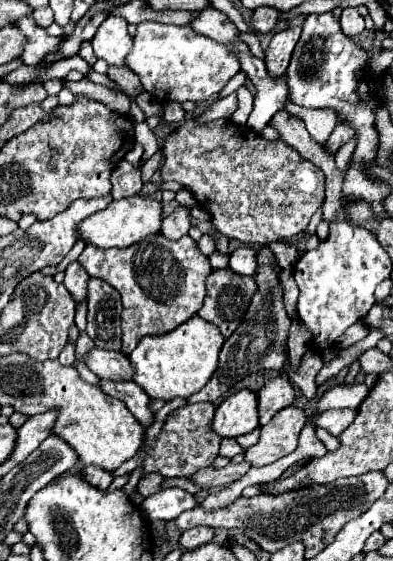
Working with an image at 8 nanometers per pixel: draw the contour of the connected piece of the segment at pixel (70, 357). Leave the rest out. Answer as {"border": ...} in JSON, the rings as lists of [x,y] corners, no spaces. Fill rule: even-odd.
{"border":[[[68,341],[67,345],[61,351],[59,357],[59,362],[65,366],[72,366],[76,362],[75,346]]]}

